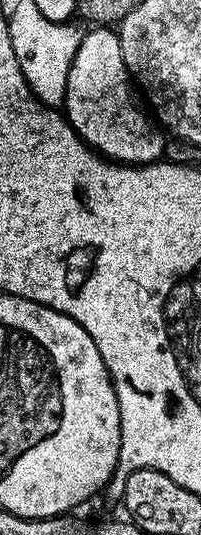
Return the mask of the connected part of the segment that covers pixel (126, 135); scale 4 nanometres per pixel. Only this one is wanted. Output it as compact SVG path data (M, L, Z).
M110 27L87 28L68 71L64 102L66 120L79 137L103 157L123 165L152 165L165 154L168 137L144 105L142 110L141 104L136 86L126 70L117 32Z

